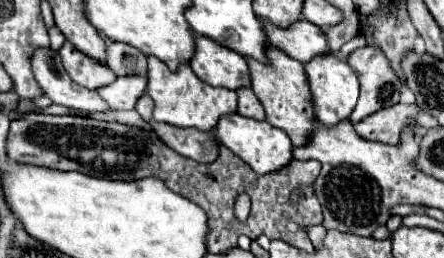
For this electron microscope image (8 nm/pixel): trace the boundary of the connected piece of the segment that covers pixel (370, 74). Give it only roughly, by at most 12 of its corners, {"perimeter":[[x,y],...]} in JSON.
{"perimeter":[[355,49],[361,81],[351,123],[399,103],[401,81],[381,49]]}

